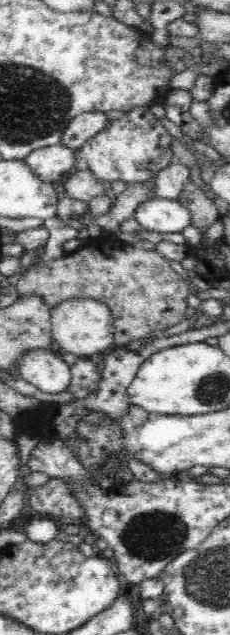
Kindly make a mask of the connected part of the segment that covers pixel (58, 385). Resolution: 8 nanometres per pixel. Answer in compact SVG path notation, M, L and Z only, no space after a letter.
M43 348L25 352L18 359L18 370L19 377L45 393L63 393L71 383L70 365L57 352Z

